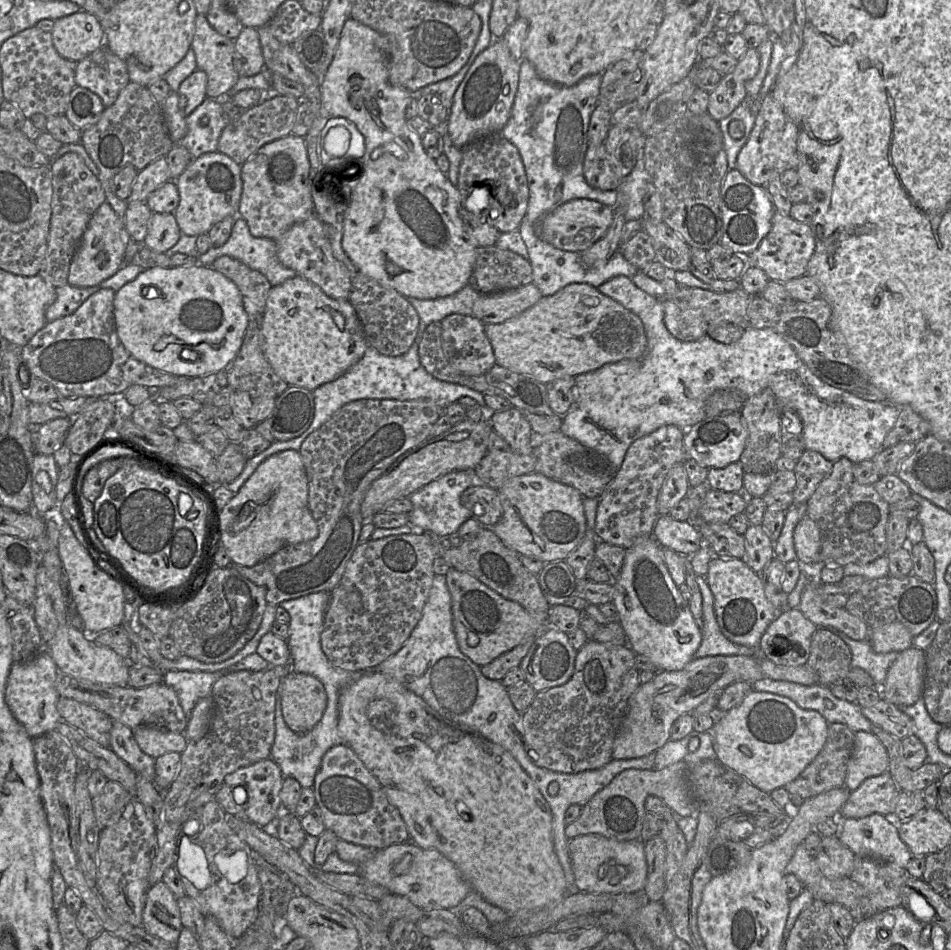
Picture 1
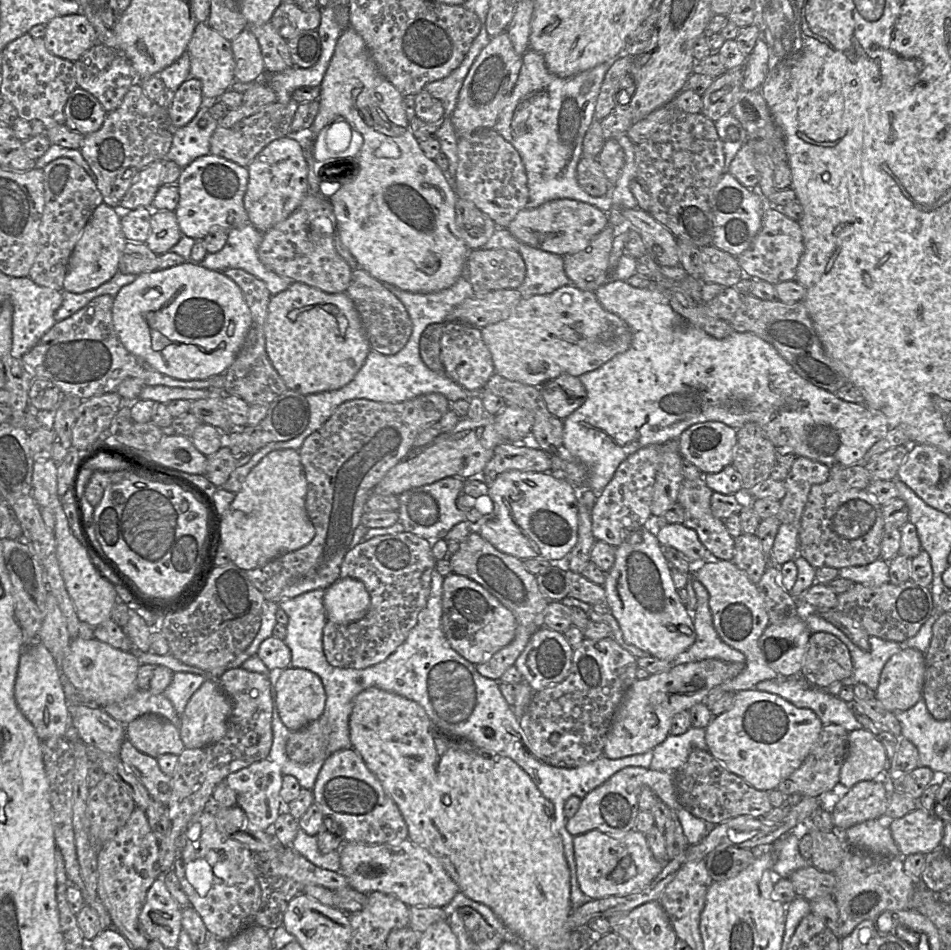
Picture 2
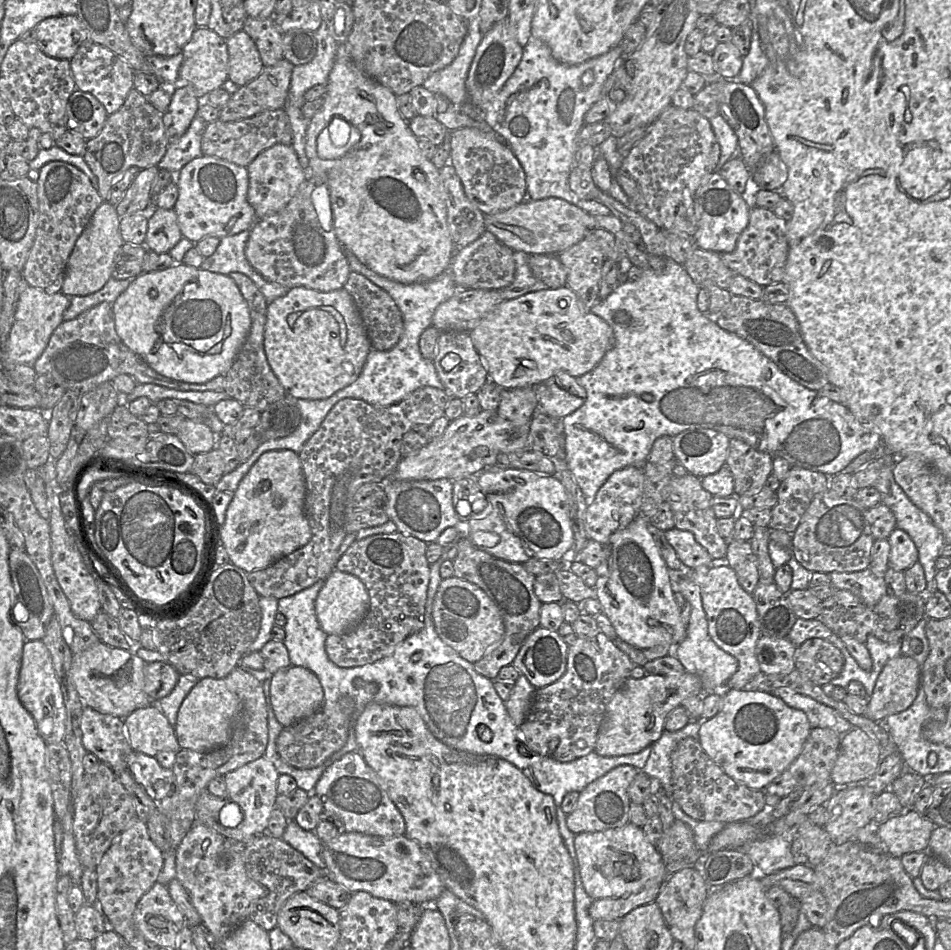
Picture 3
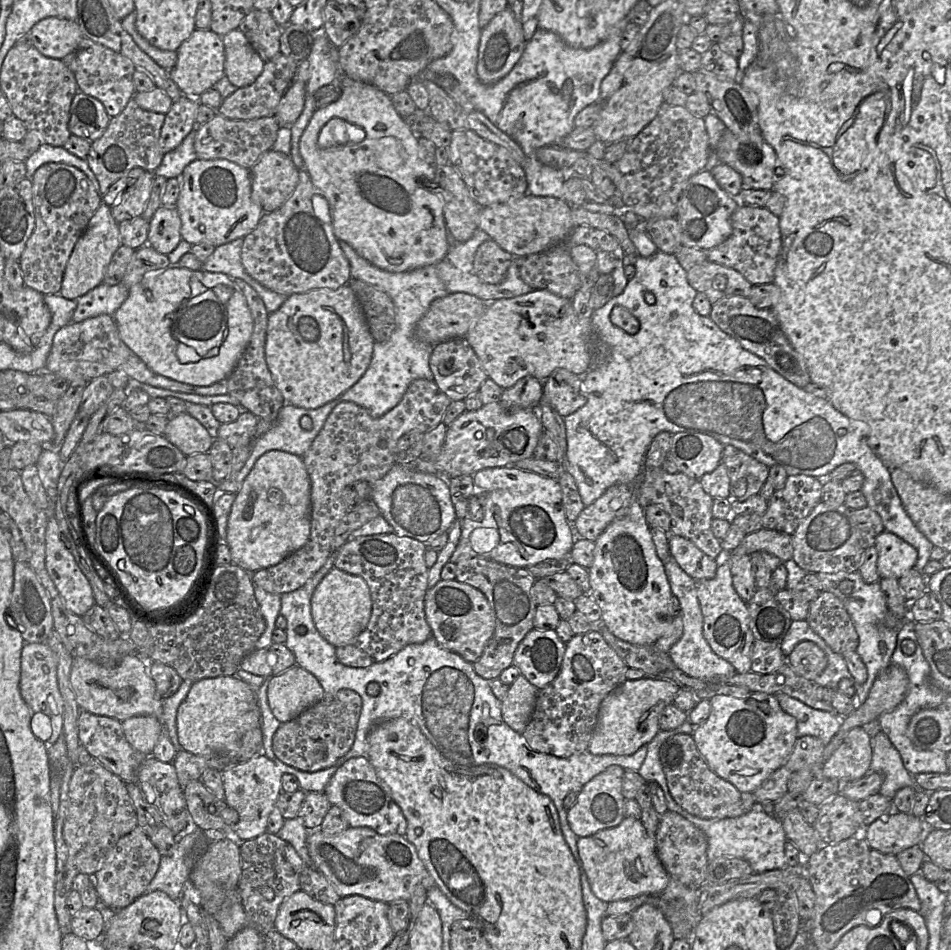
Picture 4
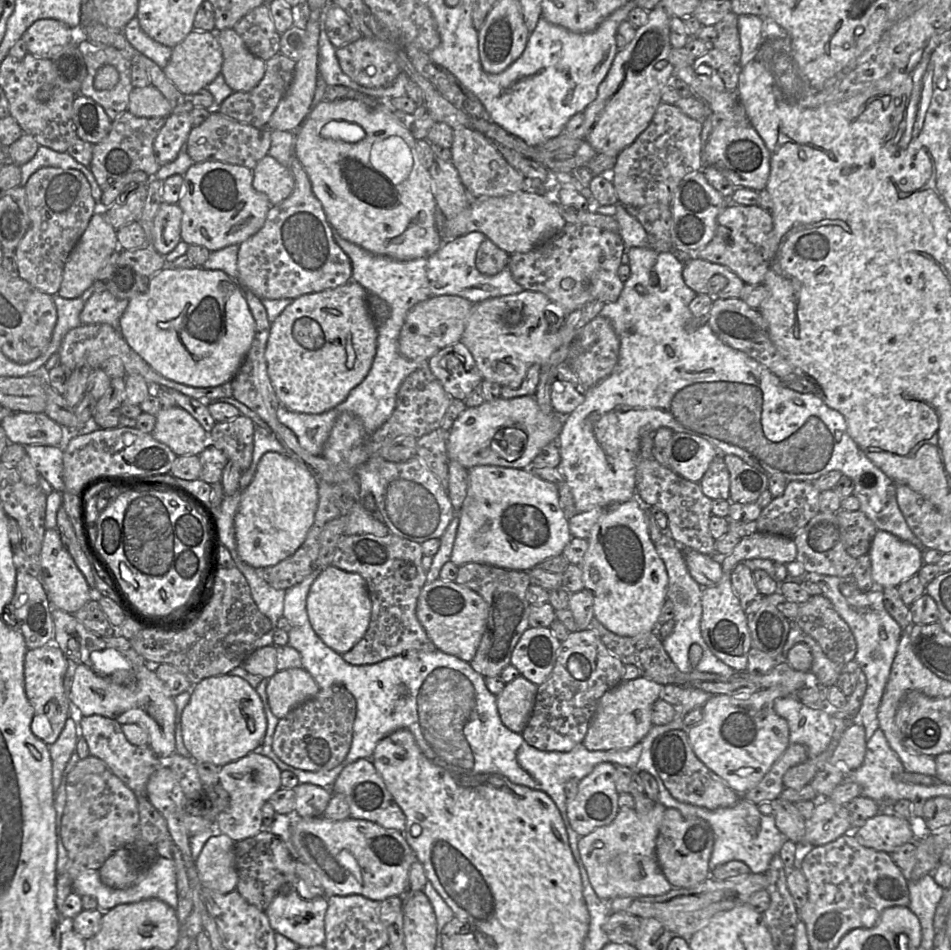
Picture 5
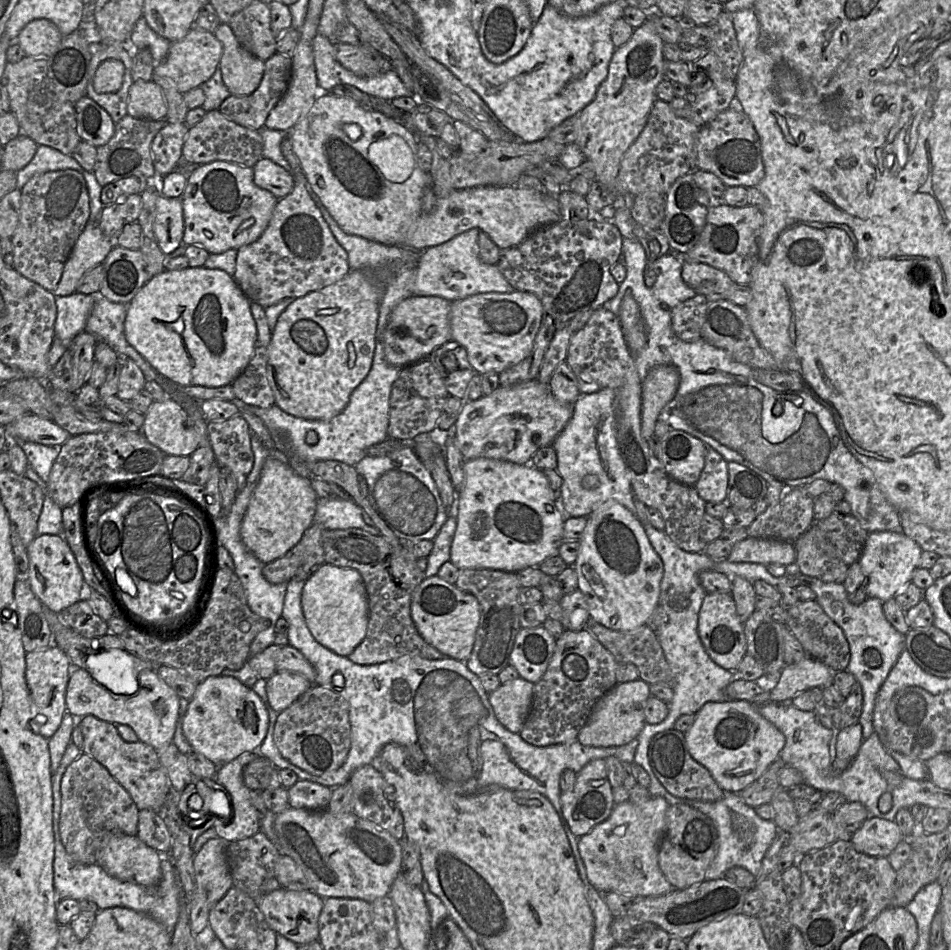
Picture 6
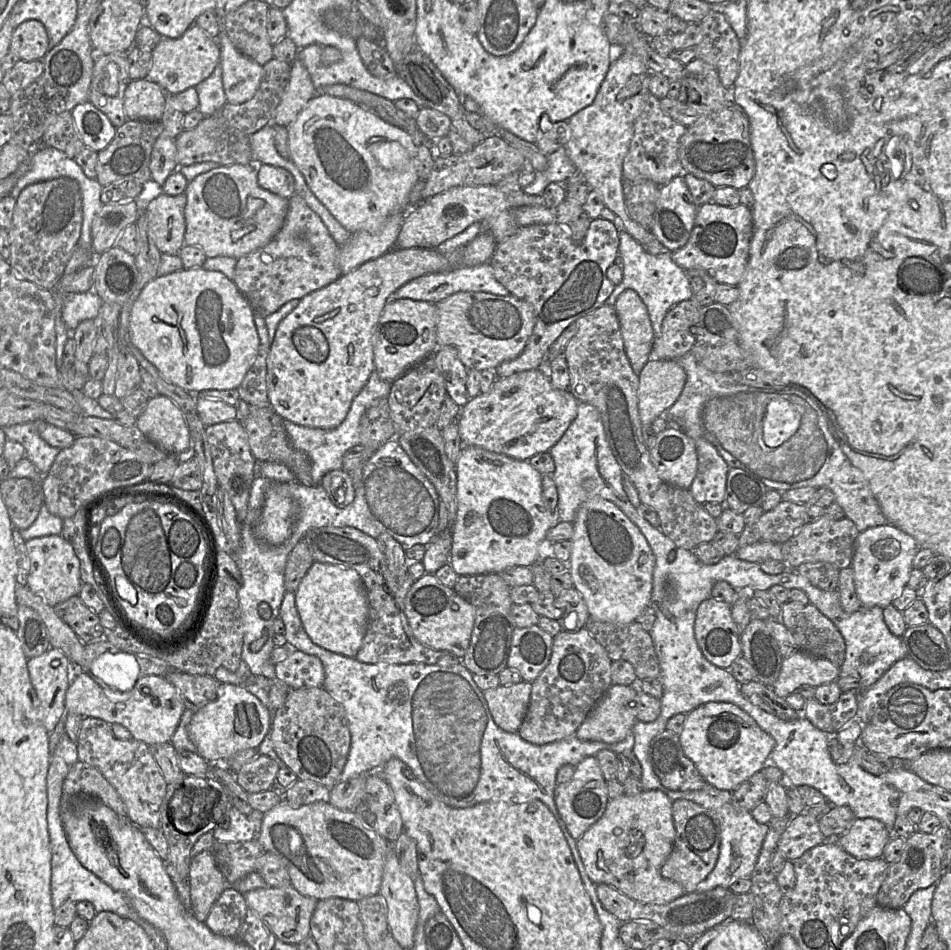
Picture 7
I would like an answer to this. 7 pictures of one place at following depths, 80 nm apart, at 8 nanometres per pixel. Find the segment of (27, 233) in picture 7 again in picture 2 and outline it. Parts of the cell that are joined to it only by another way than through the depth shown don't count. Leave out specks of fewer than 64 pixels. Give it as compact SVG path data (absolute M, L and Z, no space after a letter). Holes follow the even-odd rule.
M57 158L43 169L45 207L39 227L39 250L28 277L36 284L62 291L68 262L93 211L103 203L95 181L70 158Z

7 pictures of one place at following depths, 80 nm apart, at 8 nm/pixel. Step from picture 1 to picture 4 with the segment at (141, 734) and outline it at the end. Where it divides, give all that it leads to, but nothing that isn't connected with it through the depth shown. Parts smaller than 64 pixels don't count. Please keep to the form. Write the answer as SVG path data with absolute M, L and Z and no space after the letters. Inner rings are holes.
M134 716L122 722L126 739L137 751L151 756L165 728L154 716Z

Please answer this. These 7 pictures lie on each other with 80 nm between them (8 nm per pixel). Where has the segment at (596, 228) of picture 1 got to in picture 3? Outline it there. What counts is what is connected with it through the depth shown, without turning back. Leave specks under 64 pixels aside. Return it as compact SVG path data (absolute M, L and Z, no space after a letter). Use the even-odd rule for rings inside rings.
M555 197L541 200L526 198L510 209L485 215L485 226L500 243L529 255L558 255L583 240L589 230L595 229L592 215Z

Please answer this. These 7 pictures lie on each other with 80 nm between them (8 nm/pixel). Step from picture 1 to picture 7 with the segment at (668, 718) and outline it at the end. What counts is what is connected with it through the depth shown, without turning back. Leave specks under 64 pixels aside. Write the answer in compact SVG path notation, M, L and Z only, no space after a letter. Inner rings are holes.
M611 685L588 713L575 735L582 741L615 744L625 739L637 720L637 685Z

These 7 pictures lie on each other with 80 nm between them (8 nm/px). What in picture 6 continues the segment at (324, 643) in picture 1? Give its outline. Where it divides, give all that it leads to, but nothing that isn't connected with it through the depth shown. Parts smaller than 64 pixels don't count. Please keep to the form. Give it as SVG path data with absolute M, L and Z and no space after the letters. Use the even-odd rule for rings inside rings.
M359 528L344 530L324 529L322 546L325 563L341 568L357 570L363 578L368 596L368 625L362 642L347 656L360 665L373 665L398 659L405 655L417 655L429 660L445 657L428 644L419 634L411 617L411 596L425 579L417 566L411 543L391 546L381 536L374 536Z

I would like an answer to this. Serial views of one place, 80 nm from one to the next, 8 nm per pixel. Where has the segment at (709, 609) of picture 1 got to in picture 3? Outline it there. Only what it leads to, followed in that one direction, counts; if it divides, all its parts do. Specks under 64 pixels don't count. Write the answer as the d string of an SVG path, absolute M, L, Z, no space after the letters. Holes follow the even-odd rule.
M689 579L676 580L673 583L674 593L680 592L685 600L691 606L689 622L686 626L686 637L677 646L675 646L670 654L673 654L682 664L686 672L697 675L702 683L703 695L722 693L726 687L726 683L738 669L738 661L731 654L725 652L711 639L708 633L708 622L706 613L702 605L702 597L699 586Z

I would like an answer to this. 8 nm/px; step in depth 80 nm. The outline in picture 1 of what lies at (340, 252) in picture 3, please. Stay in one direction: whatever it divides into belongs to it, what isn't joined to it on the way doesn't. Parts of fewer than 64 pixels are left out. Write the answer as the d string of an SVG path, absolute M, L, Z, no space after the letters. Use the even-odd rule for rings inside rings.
M317 215L294 224L275 242L278 259L285 267L317 285L330 298L348 300L353 276L334 257L327 231Z

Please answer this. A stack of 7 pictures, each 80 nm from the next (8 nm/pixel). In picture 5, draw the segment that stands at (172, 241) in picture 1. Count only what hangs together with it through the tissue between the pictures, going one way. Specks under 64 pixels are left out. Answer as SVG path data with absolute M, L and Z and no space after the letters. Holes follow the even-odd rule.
M162 202L153 221L151 246L163 256L181 241L182 210L178 204Z

